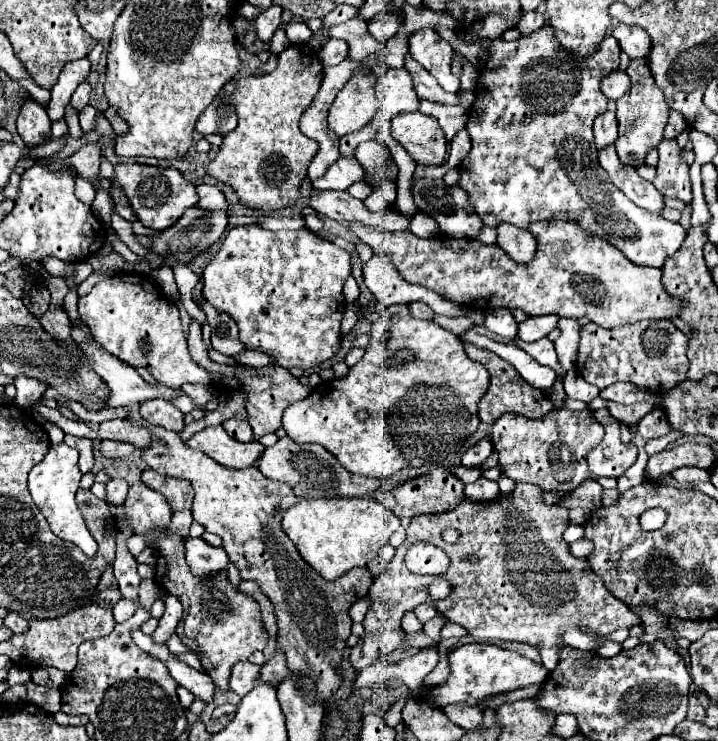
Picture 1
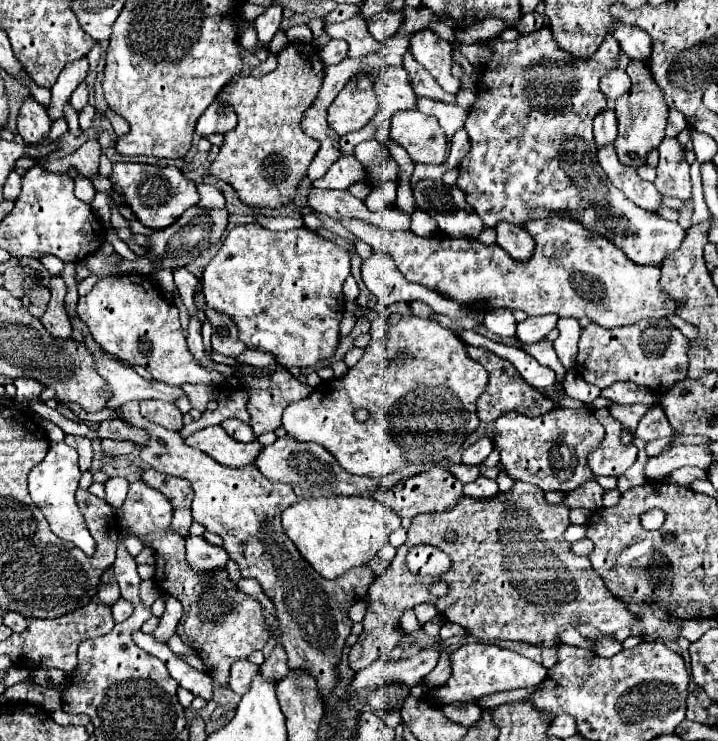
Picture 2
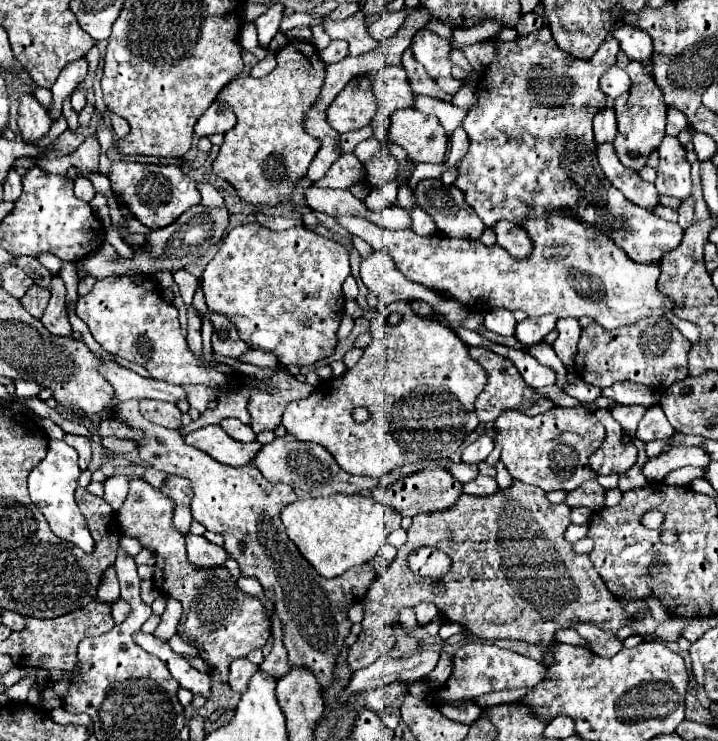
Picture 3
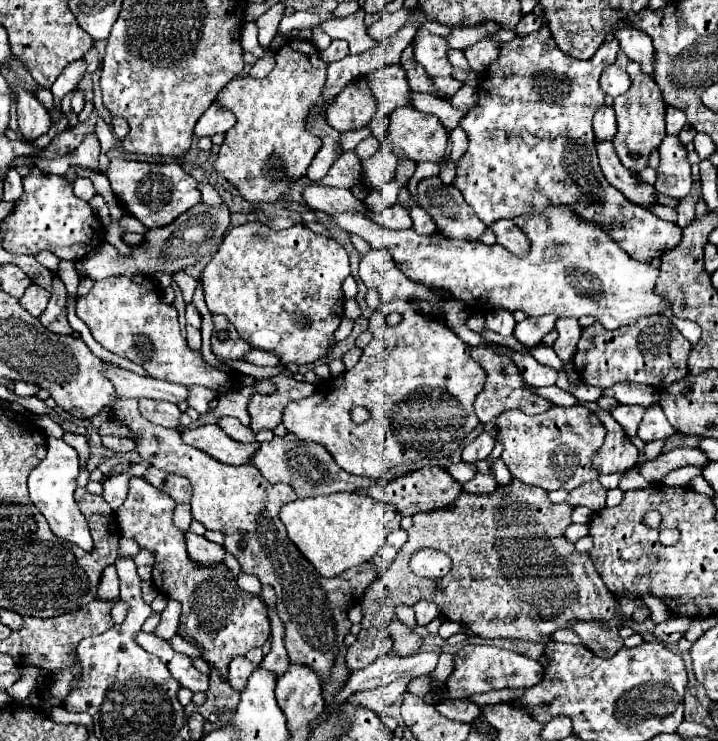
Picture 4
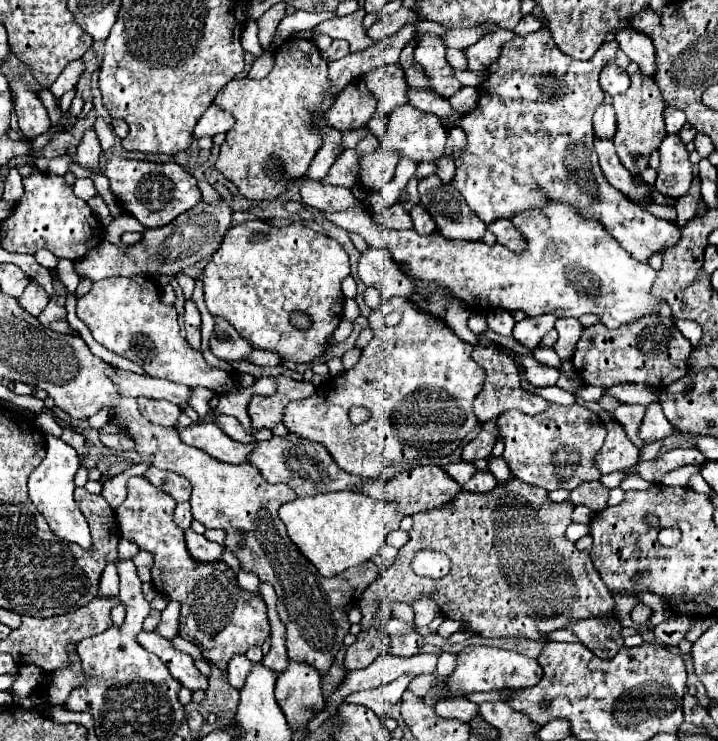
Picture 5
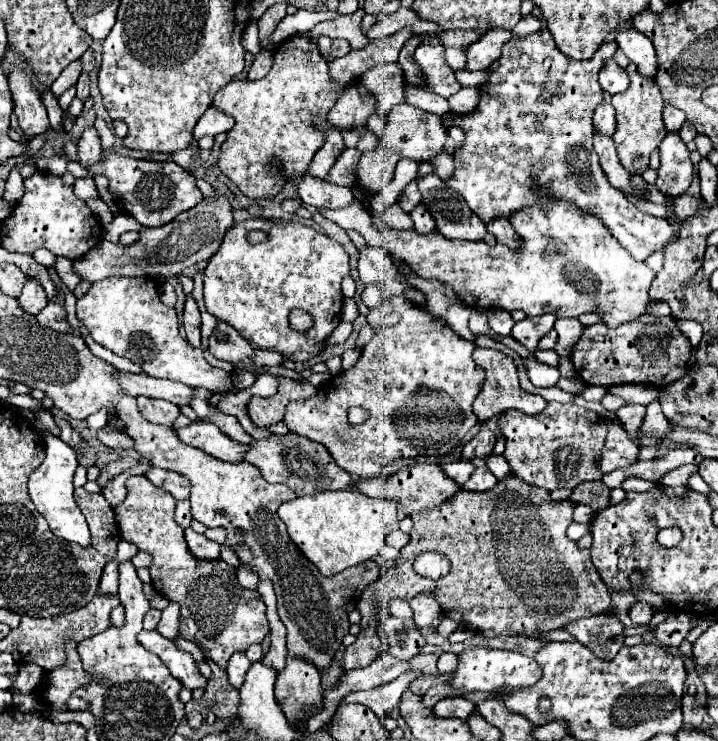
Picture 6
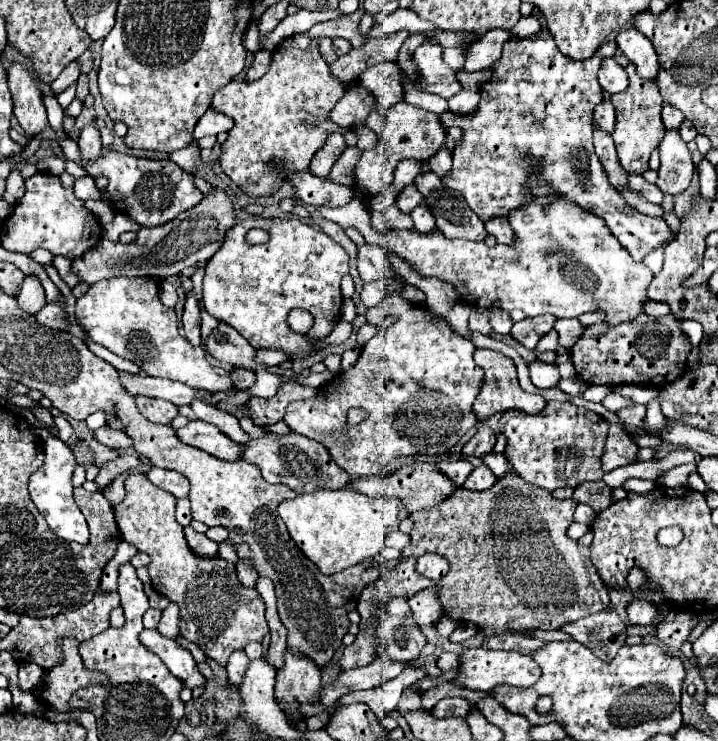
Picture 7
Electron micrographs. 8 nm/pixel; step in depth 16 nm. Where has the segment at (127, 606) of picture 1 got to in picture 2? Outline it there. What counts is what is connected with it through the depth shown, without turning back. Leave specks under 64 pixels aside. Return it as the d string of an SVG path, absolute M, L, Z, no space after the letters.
M122 598L112 606L112 616L114 616L114 622L116 622L116 624L124 622L130 614L132 614L132 604L128 604L128 602L122 600Z

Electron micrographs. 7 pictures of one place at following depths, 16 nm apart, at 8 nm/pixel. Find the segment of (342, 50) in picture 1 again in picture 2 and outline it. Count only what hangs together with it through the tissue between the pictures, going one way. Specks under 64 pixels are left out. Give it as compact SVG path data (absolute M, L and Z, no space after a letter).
M330 40L330 44L318 52L318 56L324 60L326 66L336 64L348 56L348 44L344 40Z

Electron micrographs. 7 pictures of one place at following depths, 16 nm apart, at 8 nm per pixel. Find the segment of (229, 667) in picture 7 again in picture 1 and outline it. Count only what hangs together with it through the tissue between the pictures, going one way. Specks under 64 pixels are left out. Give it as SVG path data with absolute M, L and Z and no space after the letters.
M242 660L242 662L236 662L232 666L232 676L230 676L230 688L238 694L238 696L244 696L246 692L250 692L252 688L252 682L254 678L260 674L260 666L256 664L250 664L248 660Z

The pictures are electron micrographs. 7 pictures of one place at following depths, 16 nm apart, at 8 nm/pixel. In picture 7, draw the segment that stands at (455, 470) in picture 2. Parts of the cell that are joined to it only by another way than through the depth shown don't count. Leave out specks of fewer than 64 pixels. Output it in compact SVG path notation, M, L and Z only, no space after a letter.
M446 460L446 462L436 462L440 472L444 472L456 486L462 486L466 476L472 472L472 464L464 460Z

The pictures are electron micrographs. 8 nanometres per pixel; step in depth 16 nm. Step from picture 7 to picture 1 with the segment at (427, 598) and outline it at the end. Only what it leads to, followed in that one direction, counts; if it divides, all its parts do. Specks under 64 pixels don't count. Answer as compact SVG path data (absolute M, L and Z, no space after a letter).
M420 604L420 606L416 606L416 608L414 608L414 614L416 614L416 616L418 616L418 620L424 624L424 622L432 620L438 612L436 612L436 608L434 608L432 604Z

